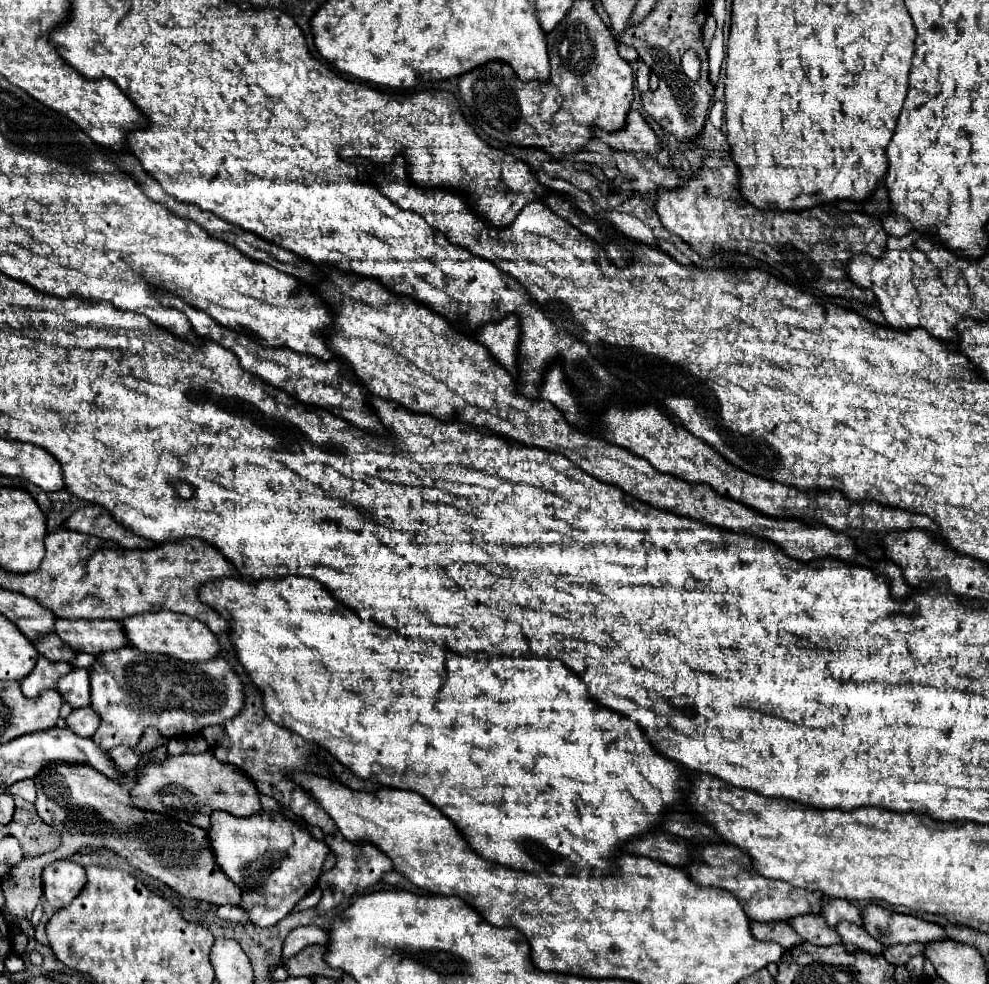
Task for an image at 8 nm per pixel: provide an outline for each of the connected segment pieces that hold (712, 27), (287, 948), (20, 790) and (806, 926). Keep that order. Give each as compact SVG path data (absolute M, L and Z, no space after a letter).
M709 16L707 22L705 22L705 26L703 26L703 38L701 38L705 50L709 50L709 44L711 44L711 40L715 38L715 30L717 30L717 22L715 22L713 16Z
M299 926L295 928L283 944L283 962L295 956L309 944L329 944L329 934L319 926Z
M33 780L15 782L15 784L9 788L9 792L11 792L13 796L21 796L21 798L25 798L25 800L29 800L29 802L35 802L35 798L37 798L37 788L35 788L35 782L33 782Z
M805 914L789 920L789 924L797 930L799 936L803 936L807 942L817 944L817 946L833 946L841 944L841 938L837 930L829 928L825 918L819 914Z

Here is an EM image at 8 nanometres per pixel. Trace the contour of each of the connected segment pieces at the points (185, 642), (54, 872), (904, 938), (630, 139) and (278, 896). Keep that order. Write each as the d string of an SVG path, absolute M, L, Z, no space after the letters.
M165 610L165 612L153 612L153 614L139 614L137 618L127 618L125 622L125 632L129 634L129 642L133 642L135 648L139 648L141 652L157 652L157 654L169 654L177 660L183 660L183 662L207 662L207 660L213 660L219 656L221 652L221 646L219 646L219 640L215 638L213 632L207 630L207 626L187 614L177 614L177 612L171 612L171 610Z
M57 860L43 870L43 894L45 900L55 908L65 908L85 888L87 874L81 864L71 860Z
M871 904L863 910L863 928L869 930L885 946L893 944L929 944L945 940L947 932L939 924L925 922L917 916L889 912L881 906Z
M631 110L627 114L625 126L617 132L607 132L597 126L591 128L593 136L609 144L613 150L623 150L623 152L635 152L635 154L647 154L655 156L661 150L659 138L651 130L651 126L643 120L643 116L637 110Z
M217 812L213 814L213 826L207 830L211 842L213 842L213 852L217 854L217 864L229 874L229 878L245 890L245 898L241 902L241 908L249 910L249 918L255 926L273 926L285 916L293 912L297 902L315 886L321 868L327 860L329 848L325 842L313 838L305 828L299 824L291 822L289 818L281 814L255 814L249 818L237 818L229 812Z

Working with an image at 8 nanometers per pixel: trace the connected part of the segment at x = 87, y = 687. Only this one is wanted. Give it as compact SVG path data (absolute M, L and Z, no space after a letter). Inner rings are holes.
M73 668L71 674L61 678L57 684L57 690L61 692L63 700L71 704L73 708L85 708L91 704L91 680L89 670L85 668Z

